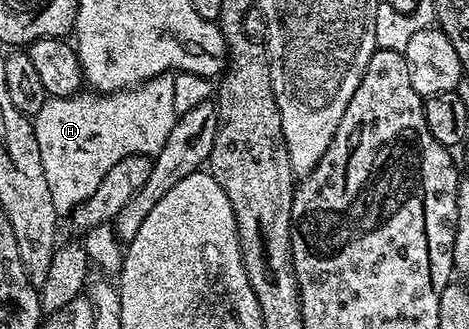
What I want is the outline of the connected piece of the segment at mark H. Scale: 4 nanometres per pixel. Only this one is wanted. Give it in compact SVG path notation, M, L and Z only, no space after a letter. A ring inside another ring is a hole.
M173 73L115 92L81 91L70 98L49 98L33 115L42 168L57 215L66 216L87 201L106 173L128 155L155 157L168 143L177 120Z

